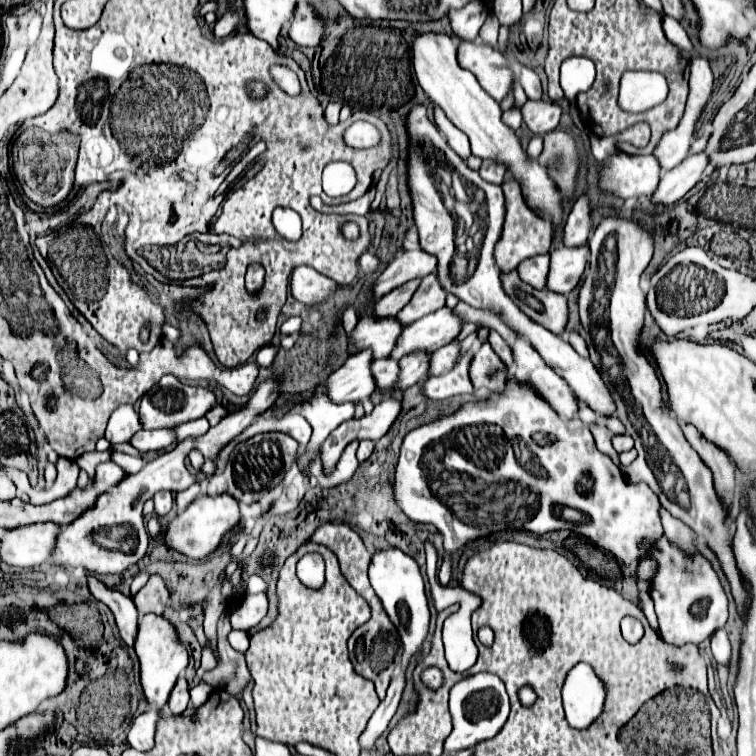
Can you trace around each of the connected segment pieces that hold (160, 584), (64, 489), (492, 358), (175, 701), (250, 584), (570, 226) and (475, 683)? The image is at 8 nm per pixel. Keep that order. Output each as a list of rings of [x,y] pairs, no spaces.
[[[154,574],[154,576],[150,576],[148,584],[134,596],[134,604],[140,614],[146,614],[146,612],[162,614],[168,598],[170,598],[170,590],[168,590],[164,578]]]
[[[60,458],[56,462],[56,468],[58,468],[58,478],[50,488],[46,488],[42,492],[36,492],[36,494],[32,494],[32,488],[28,490],[30,504],[50,504],[58,498],[68,496],[76,488],[76,480],[78,480],[78,472],[80,472],[78,464],[74,460]]]
[[[488,342],[480,346],[470,364],[470,380],[476,388],[488,388],[490,392],[502,392],[512,378],[508,366],[498,358]]]
[[[180,676],[178,682],[176,682],[176,686],[174,686],[174,690],[172,690],[172,694],[170,694],[168,704],[170,704],[170,710],[172,710],[176,716],[180,716],[180,714],[188,708],[188,702],[190,702],[188,682],[186,682],[184,676]]]
[[[250,576],[246,586],[246,592],[250,594],[258,594],[258,592],[268,592],[268,584],[260,576]]]
[[[582,192],[578,200],[574,202],[572,212],[568,214],[566,222],[566,234],[564,234],[564,244],[566,246],[582,246],[588,242],[592,234],[592,208],[590,208],[590,198],[588,192]]]
[[[476,674],[472,678],[464,678],[458,682],[458,702],[450,702],[450,714],[454,722],[452,734],[444,742],[444,752],[458,752],[464,748],[472,748],[482,740],[494,738],[506,718],[508,718],[508,694],[504,682],[494,674]]]

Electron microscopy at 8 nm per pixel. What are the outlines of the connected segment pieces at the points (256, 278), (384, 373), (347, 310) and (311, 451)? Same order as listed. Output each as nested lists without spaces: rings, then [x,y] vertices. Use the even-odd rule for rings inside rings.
[[[251,264],[245,275],[245,285],[247,290],[258,290],[258,286],[263,286],[265,270],[261,264]]]
[[[384,358],[384,360],[374,360],[374,364],[372,364],[372,374],[374,374],[374,378],[376,378],[376,386],[378,388],[390,388],[390,386],[394,386],[398,380],[396,378],[400,378],[400,366],[398,366],[398,360],[390,360],[390,358]]]
[[[345,305],[343,307],[341,323],[344,331],[346,332],[347,341],[350,343],[351,331],[357,324],[357,315],[355,313],[354,306]]]
[[[318,386],[316,390],[316,396],[296,408],[290,410],[292,414],[300,414],[304,416],[314,434],[310,438],[310,442],[306,444],[306,448],[302,450],[302,454],[298,456],[298,468],[300,472],[306,472],[308,466],[316,460],[318,456],[318,450],[322,446],[322,442],[328,438],[328,434],[340,426],[342,422],[350,420],[354,416],[354,404],[352,402],[342,402],[342,404],[336,404],[328,398],[328,392],[324,386]]]

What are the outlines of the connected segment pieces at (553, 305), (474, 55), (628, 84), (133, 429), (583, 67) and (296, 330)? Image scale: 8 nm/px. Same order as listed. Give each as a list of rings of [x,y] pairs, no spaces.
[[[508,272],[502,276],[502,286],[506,294],[512,298],[512,302],[534,322],[542,324],[554,334],[562,334],[566,320],[568,320],[568,308],[566,298],[562,294],[554,294],[550,290],[536,290],[530,284],[522,282],[514,272]]]
[[[460,42],[458,44],[458,64],[470,70],[480,86],[498,102],[502,102],[516,82],[514,60],[504,56],[498,48],[478,42]]]
[[[626,72],[620,82],[618,106],[640,113],[662,103],[668,96],[666,78],[658,72]]]
[[[120,406],[110,416],[110,422],[106,428],[106,440],[114,444],[122,444],[122,442],[128,442],[138,430],[140,430],[138,412],[132,406]]]
[[[566,58],[560,70],[560,84],[566,98],[576,98],[594,82],[594,64],[588,58]]]
[[[292,316],[292,318],[288,318],[288,320],[280,326],[280,334],[282,334],[282,336],[300,334],[300,332],[302,332],[302,318],[300,318],[300,316]]]

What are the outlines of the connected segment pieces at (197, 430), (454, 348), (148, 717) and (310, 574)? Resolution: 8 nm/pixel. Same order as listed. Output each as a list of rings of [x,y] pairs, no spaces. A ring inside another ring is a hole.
[[[198,418],[194,422],[184,422],[184,424],[176,426],[174,430],[178,434],[178,442],[182,442],[182,438],[186,438],[186,436],[202,436],[202,434],[206,434],[208,428],[210,428],[208,420],[206,418]]]
[[[454,340],[448,346],[442,346],[442,350],[436,350],[430,360],[430,376],[446,374],[450,368],[456,366],[460,360],[460,342]]]
[[[146,710],[142,712],[140,716],[134,718],[132,722],[132,728],[128,732],[128,746],[132,746],[134,750],[140,750],[140,752],[148,752],[154,748],[154,736],[156,736],[156,724],[158,720],[162,718],[162,710]]]
[[[304,554],[298,560],[298,578],[304,586],[318,590],[324,586],[324,558],[322,554]]]

